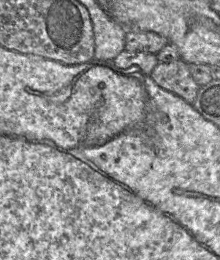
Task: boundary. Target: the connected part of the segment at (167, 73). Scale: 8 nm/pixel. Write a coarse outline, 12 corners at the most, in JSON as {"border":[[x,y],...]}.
{"border":[[181,59],[159,62],[150,77],[193,104],[201,87]]}

